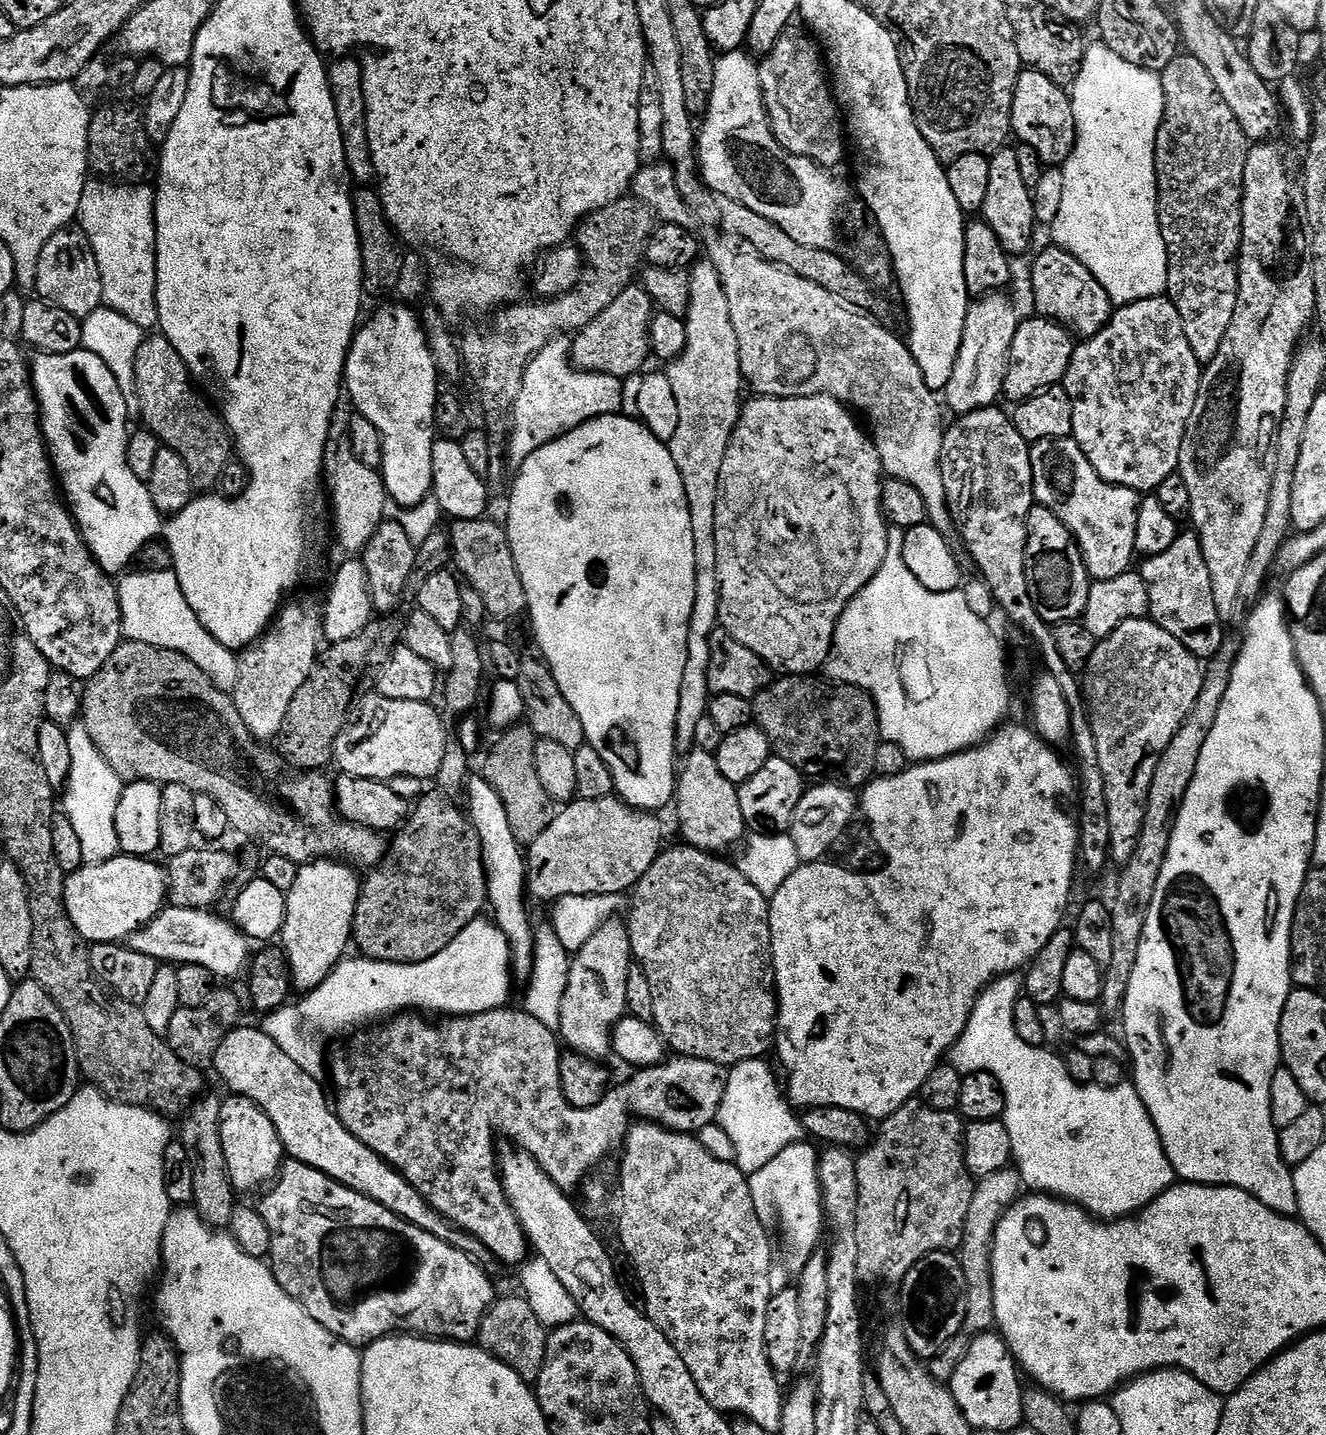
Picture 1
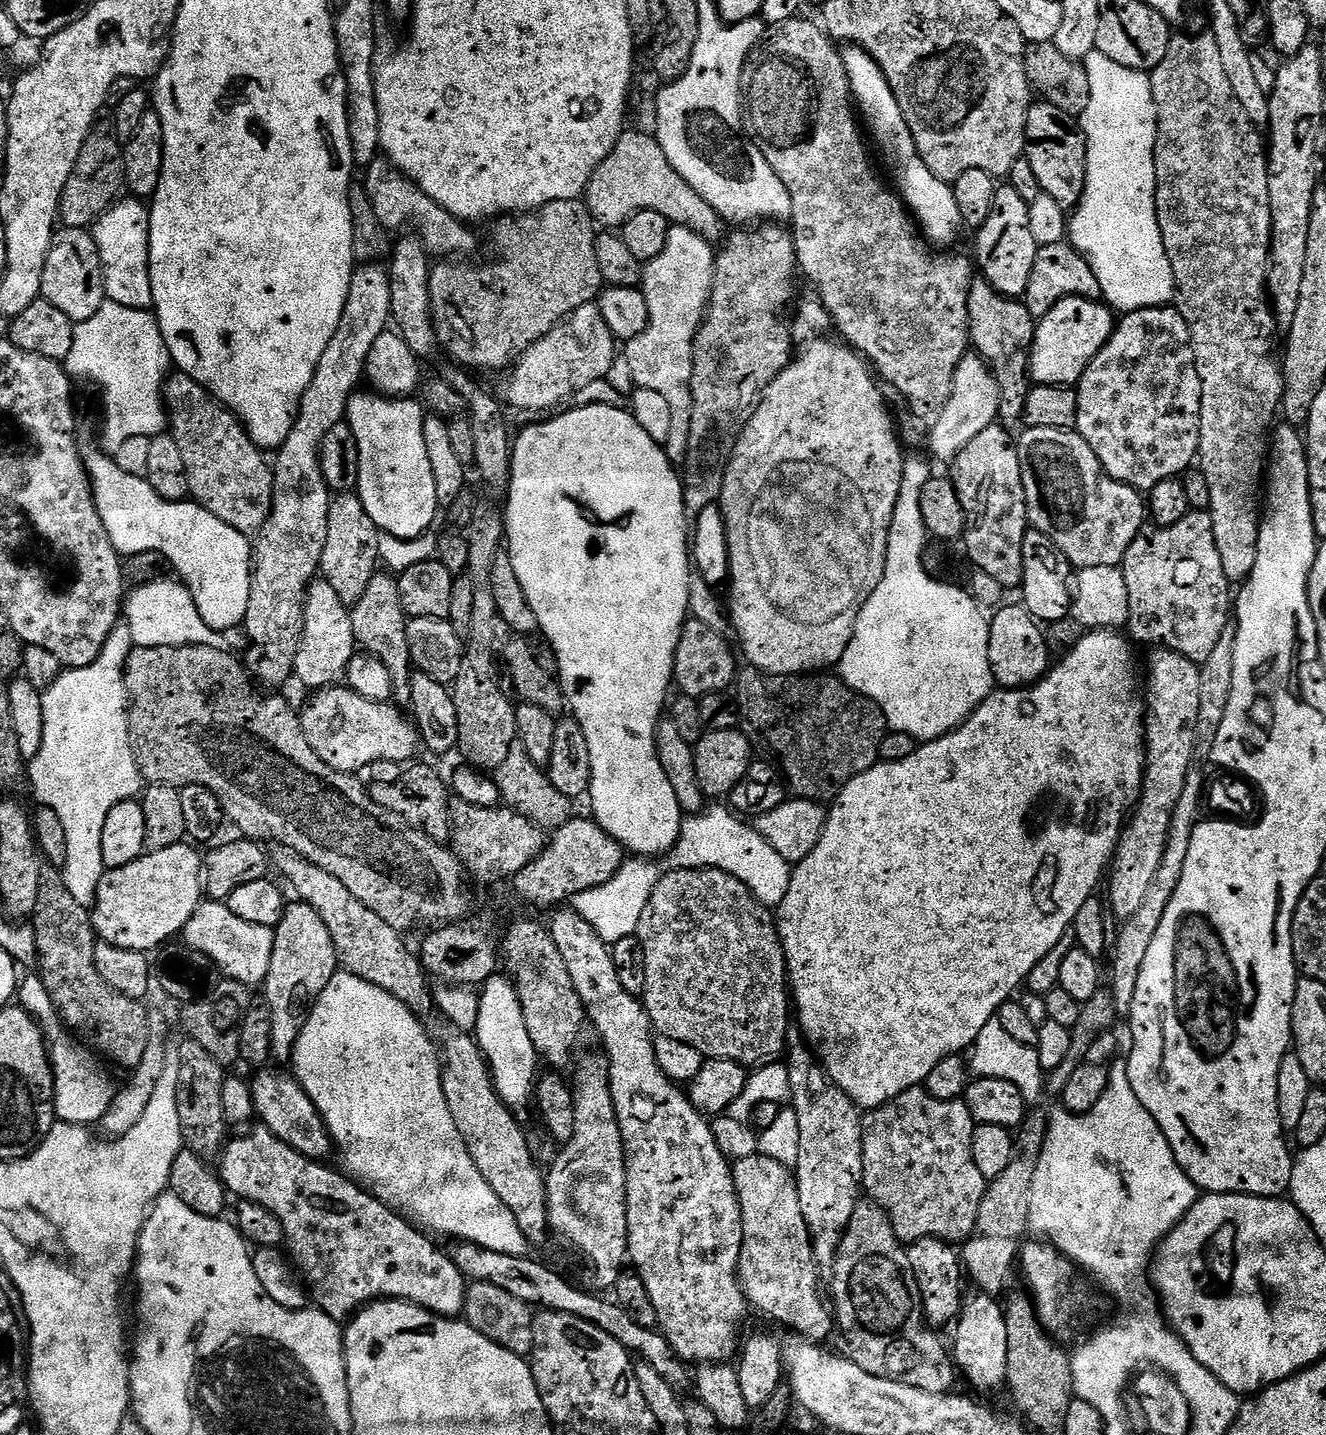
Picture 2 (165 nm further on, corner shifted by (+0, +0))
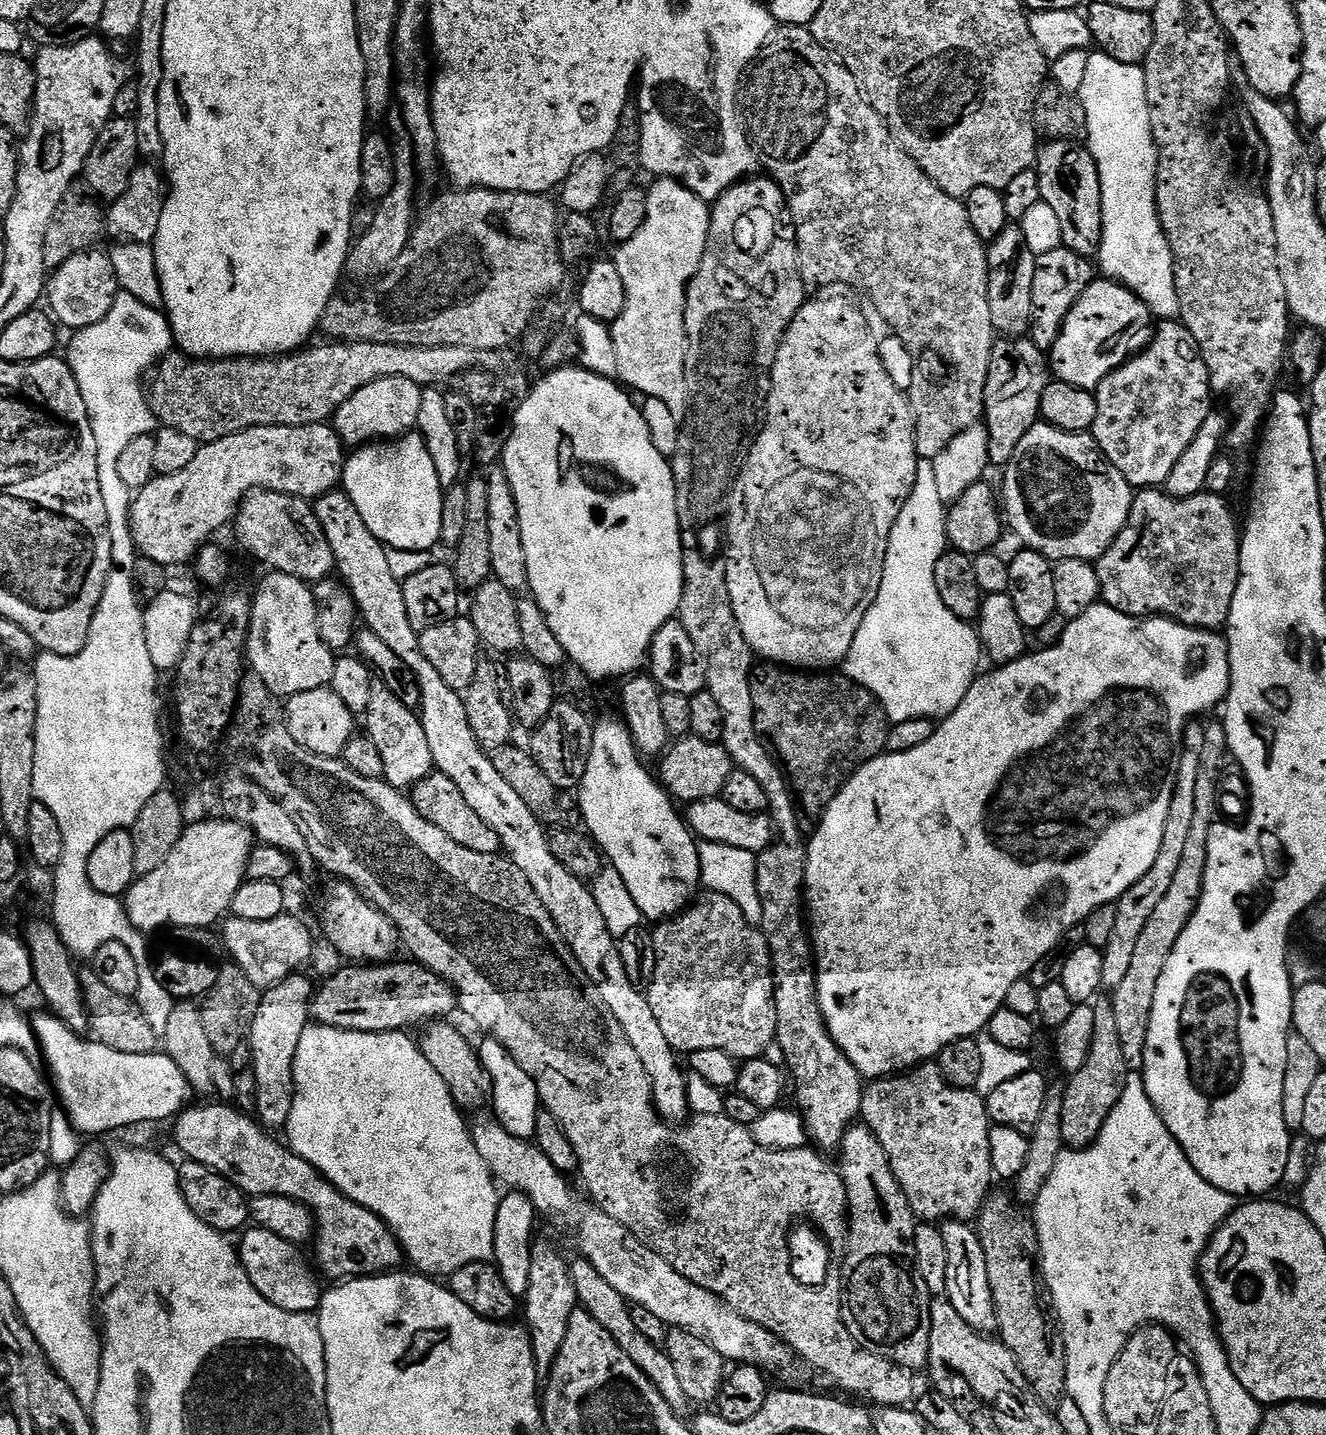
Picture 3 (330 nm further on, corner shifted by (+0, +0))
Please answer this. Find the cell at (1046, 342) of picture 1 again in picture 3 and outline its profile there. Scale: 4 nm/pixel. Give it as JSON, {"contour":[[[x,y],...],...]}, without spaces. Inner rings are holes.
{"contour":[[[1093,279],[1066,314],[1066,322],[1050,350],[1051,375],[1070,386],[1095,390],[1102,378],[1149,344],[1153,331],[1152,311],[1138,294],[1117,280]]]}

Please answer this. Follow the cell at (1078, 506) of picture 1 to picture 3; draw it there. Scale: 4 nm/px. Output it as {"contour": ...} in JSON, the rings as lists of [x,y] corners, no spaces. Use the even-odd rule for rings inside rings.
{"contour":[[[1037,422],[1018,442],[1014,458],[1003,469],[1002,512],[1009,529],[1016,531],[1025,549],[1040,552],[1053,562],[1087,560],[1095,562],[1118,538],[1132,509],[1134,489],[1117,468],[1104,456],[1098,442],[1086,432],[1063,432],[1053,424]]]}

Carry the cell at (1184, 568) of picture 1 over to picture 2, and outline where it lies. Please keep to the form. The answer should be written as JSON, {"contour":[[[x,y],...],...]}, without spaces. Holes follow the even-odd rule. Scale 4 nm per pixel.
{"contour":[[[1189,510],[1174,526],[1141,528],[1126,550],[1122,567],[1130,594],[1127,635],[1137,645],[1168,648],[1204,664],[1234,612],[1234,592],[1214,546],[1212,513]]]}

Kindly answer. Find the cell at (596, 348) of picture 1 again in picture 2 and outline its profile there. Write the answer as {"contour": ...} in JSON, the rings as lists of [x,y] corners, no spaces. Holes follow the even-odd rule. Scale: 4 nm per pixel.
{"contour":[[[593,302],[574,310],[562,323],[554,326],[550,334],[546,334],[530,350],[526,350],[524,355],[516,361],[511,369],[508,381],[504,384],[504,396],[502,400],[509,409],[517,408],[520,412],[544,412],[547,408],[559,409],[563,400],[571,401],[579,392],[586,390],[586,386],[599,384],[605,379],[614,366],[618,357],[618,341],[612,335],[610,326],[606,318],[602,318],[599,303]]]}

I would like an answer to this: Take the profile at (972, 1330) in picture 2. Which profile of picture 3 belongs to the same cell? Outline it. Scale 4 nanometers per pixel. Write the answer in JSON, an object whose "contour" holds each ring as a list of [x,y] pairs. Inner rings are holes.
{"contour":[[[949,1220],[943,1225],[948,1251],[948,1290],[946,1299],[977,1332],[992,1334],[997,1331],[994,1294],[990,1290],[990,1274],[986,1272],[986,1254],[982,1250],[980,1233],[971,1223]]]}

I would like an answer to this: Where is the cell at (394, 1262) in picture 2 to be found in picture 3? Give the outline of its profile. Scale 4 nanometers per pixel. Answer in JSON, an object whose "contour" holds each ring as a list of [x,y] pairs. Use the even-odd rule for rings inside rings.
{"contour":[[[204,1102],[201,1108],[189,1106],[175,1117],[176,1144],[181,1157],[202,1162],[222,1174],[249,1197],[278,1194],[302,1202],[316,1213],[316,1260],[319,1271],[340,1282],[345,1278],[374,1276],[401,1267],[404,1250],[396,1236],[366,1206],[346,1198],[310,1162],[294,1154],[287,1143],[275,1140],[247,1111],[228,1102]]]}

